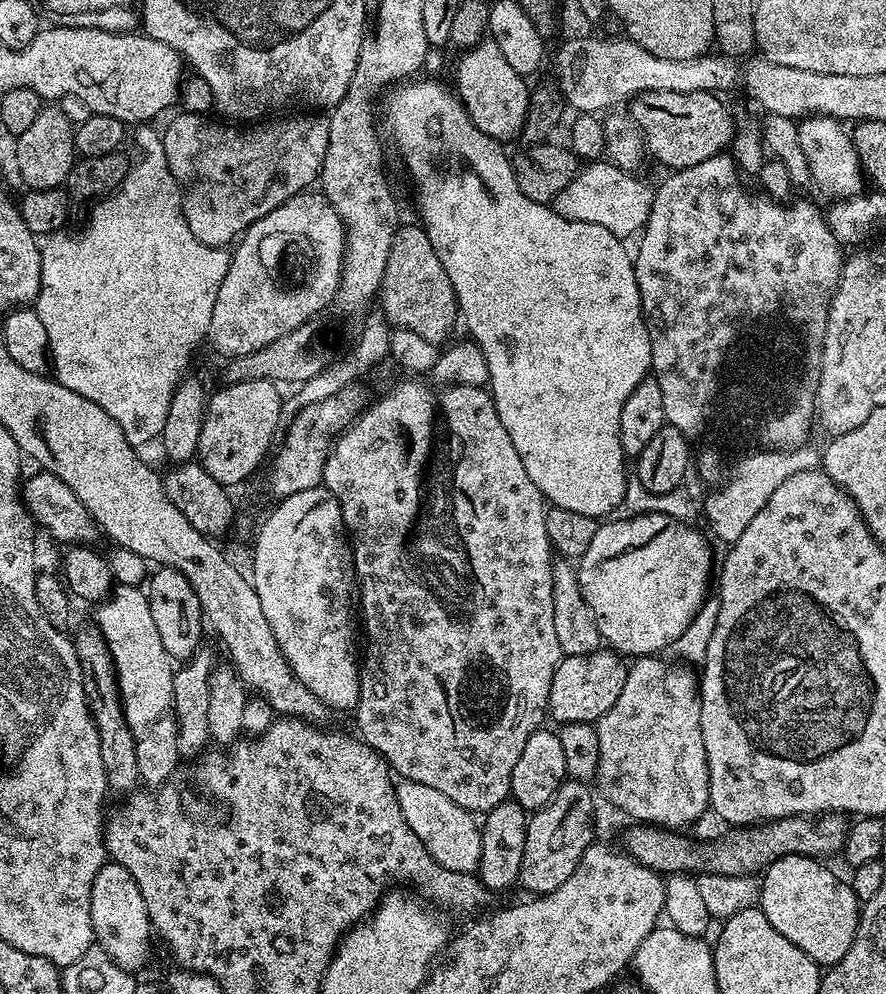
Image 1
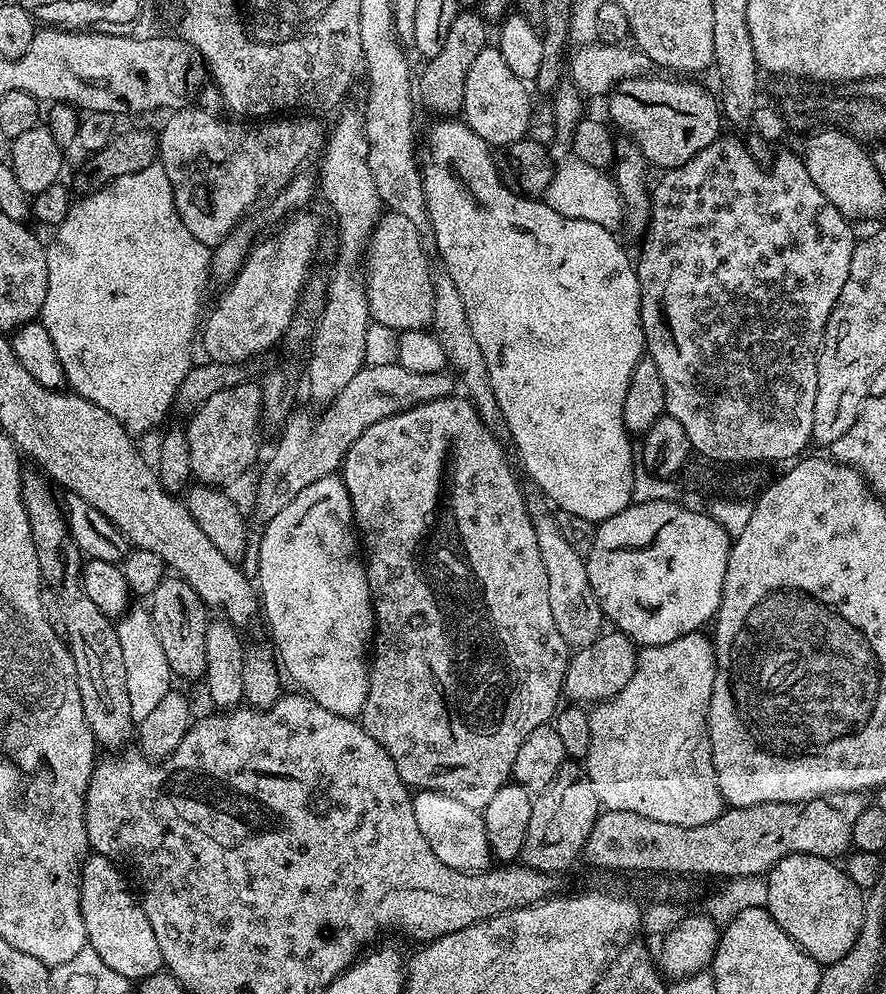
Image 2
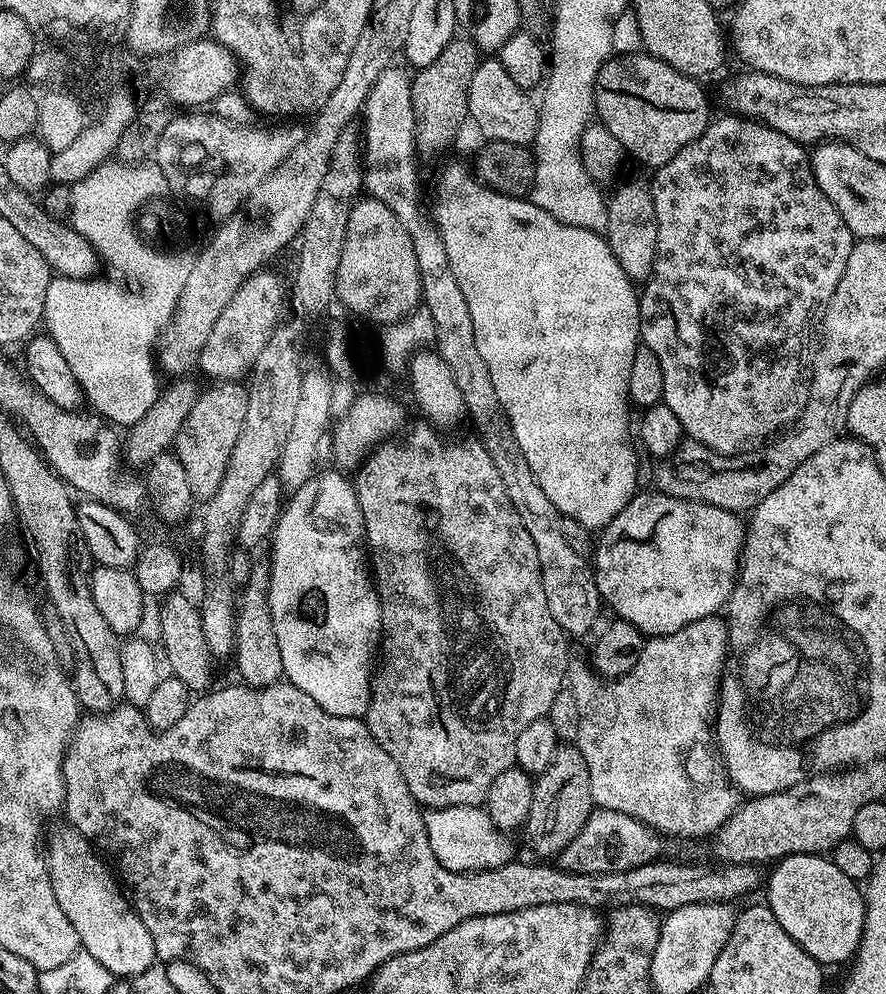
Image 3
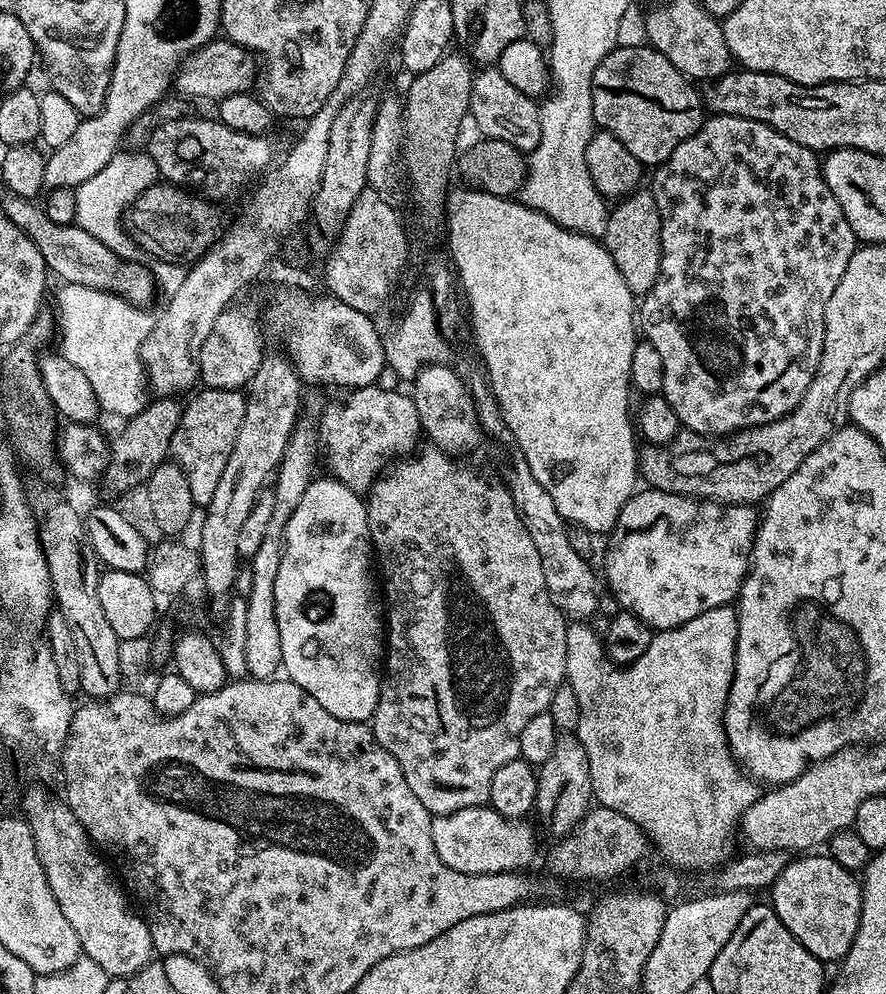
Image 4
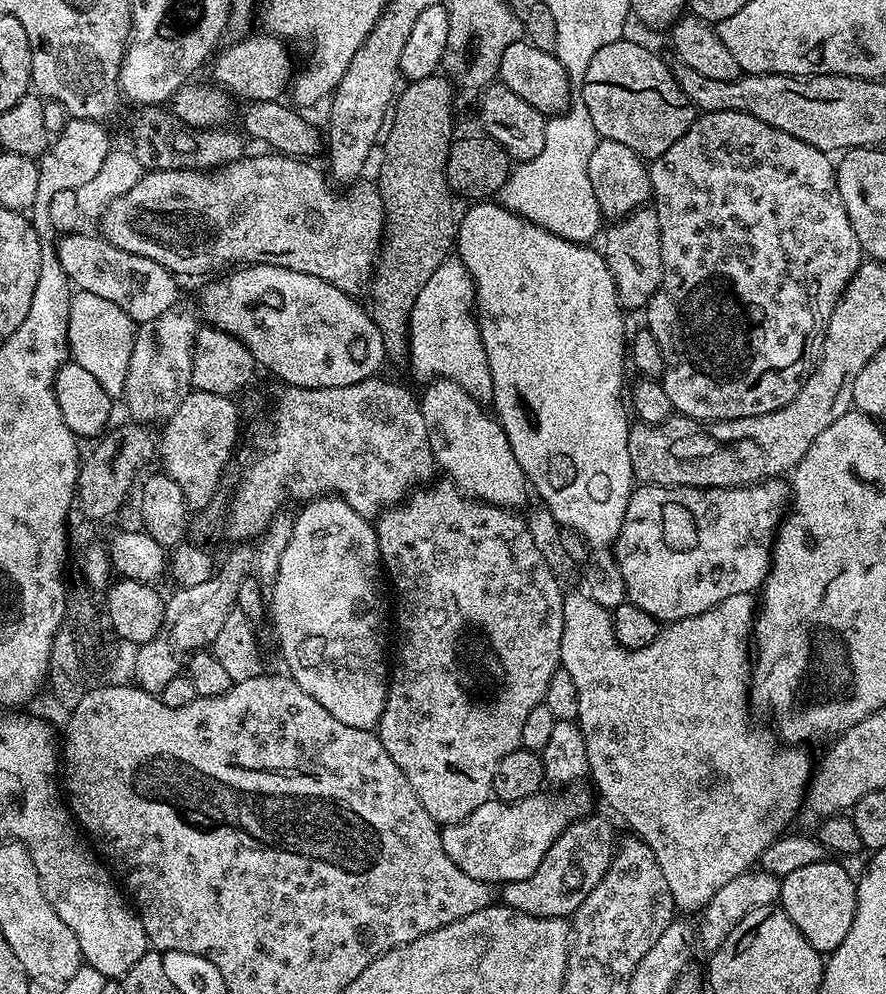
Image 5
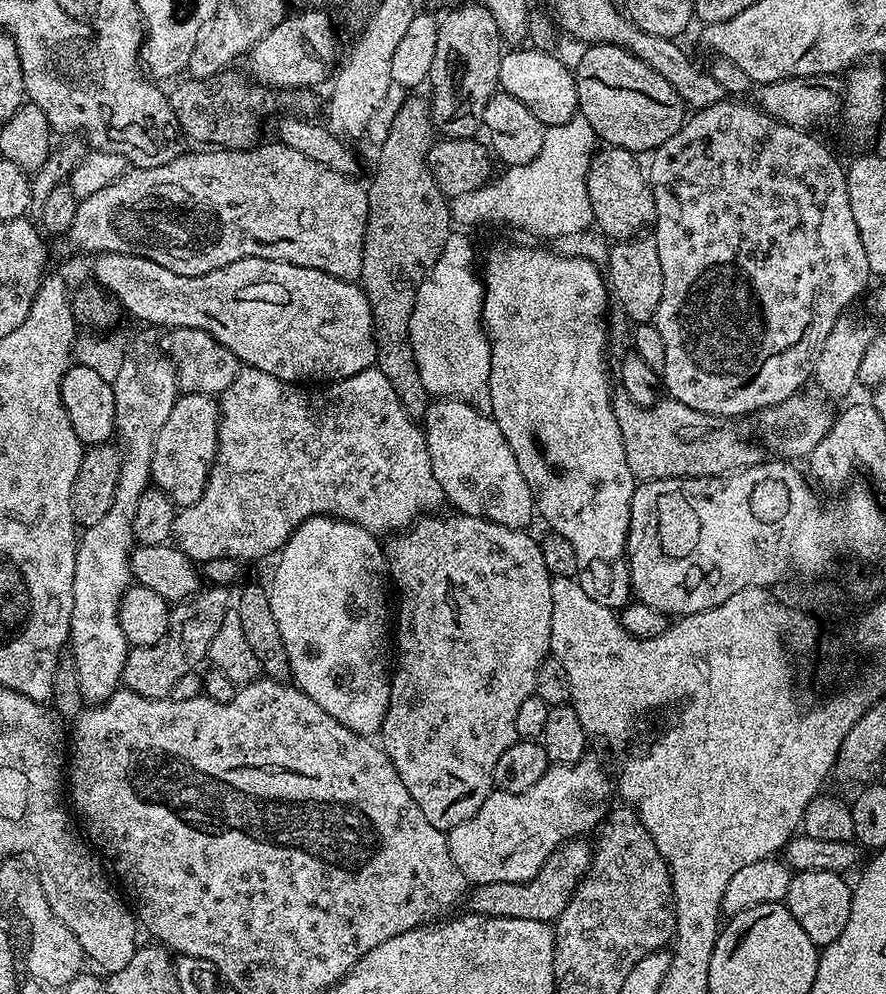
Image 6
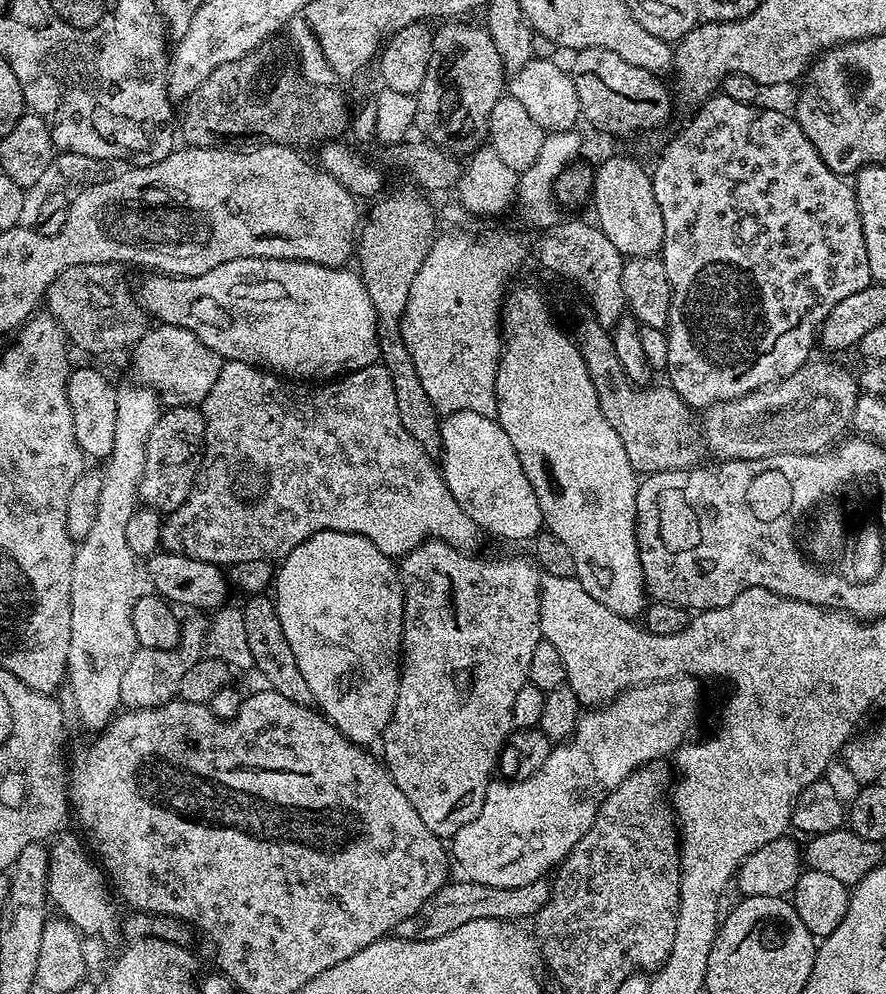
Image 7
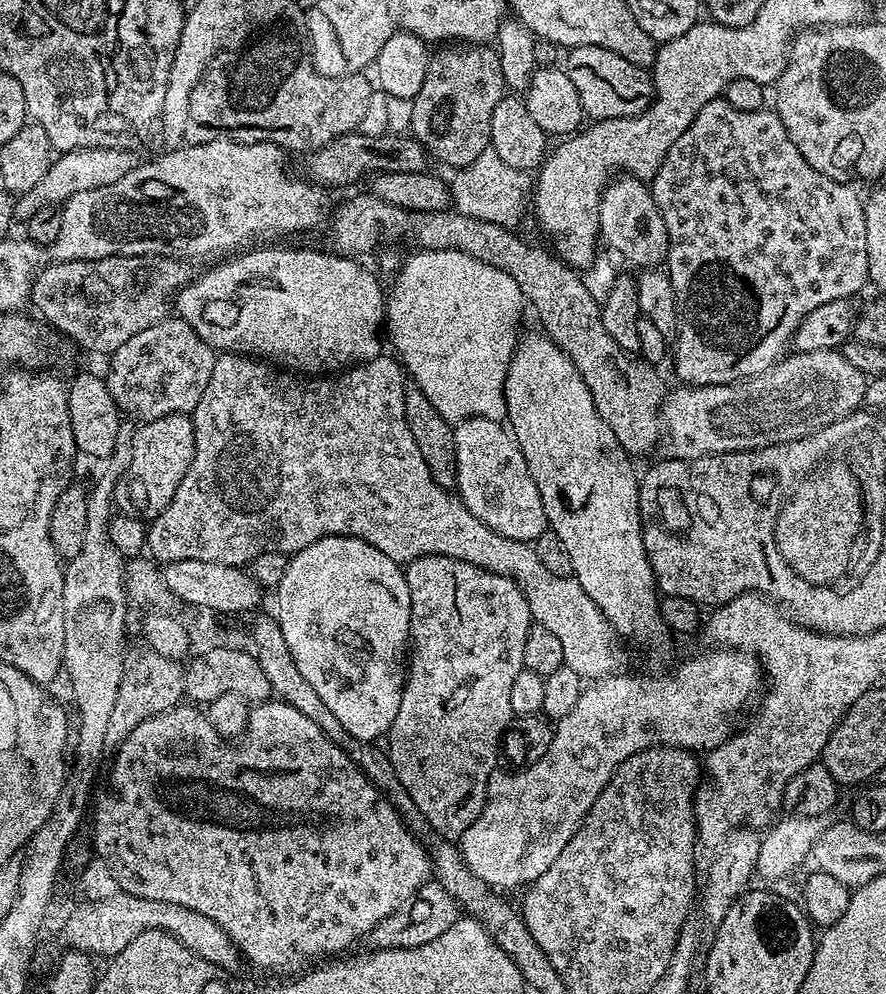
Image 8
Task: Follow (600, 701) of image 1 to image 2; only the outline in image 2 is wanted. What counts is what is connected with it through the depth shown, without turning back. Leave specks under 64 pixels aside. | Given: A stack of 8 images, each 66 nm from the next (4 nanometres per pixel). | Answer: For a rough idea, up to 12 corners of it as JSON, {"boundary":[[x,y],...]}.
{"boundary":[[615,630],[571,653],[563,695],[595,706],[634,678],[637,645]]}

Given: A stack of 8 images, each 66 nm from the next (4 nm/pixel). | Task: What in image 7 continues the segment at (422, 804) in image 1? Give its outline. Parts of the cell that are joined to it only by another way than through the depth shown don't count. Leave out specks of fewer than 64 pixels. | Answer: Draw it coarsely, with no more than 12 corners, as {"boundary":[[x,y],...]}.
{"boundary":[[675,676],[585,711],[542,770],[489,779],[467,879],[547,877],[635,768],[697,735]]}

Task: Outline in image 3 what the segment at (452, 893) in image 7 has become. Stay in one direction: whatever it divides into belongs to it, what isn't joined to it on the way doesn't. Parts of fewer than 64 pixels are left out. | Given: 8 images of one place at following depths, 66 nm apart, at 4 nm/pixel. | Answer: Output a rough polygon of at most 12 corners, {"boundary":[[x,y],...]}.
{"boundary":[[593,807],[560,852],[565,872],[634,870],[665,855],[661,833]]}

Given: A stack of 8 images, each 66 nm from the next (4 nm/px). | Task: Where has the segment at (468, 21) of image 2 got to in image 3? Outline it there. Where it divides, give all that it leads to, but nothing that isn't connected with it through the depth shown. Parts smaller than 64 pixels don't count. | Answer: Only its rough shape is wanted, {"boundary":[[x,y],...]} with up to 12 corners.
{"boundary":[[464,34],[412,76],[416,147],[440,152],[468,115],[482,53]]}

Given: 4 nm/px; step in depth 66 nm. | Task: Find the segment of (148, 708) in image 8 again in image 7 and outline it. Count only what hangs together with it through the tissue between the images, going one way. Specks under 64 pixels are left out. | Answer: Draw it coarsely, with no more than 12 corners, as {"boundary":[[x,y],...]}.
{"boundary":[[192,614],[172,650],[138,647],[121,679],[128,710],[179,695],[205,651],[209,621]]}

